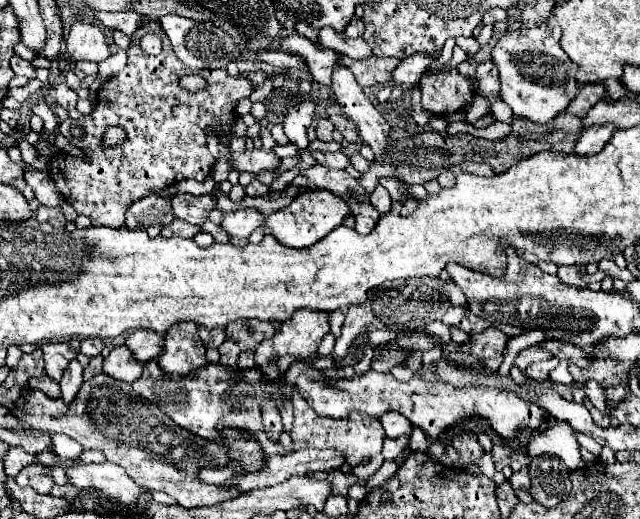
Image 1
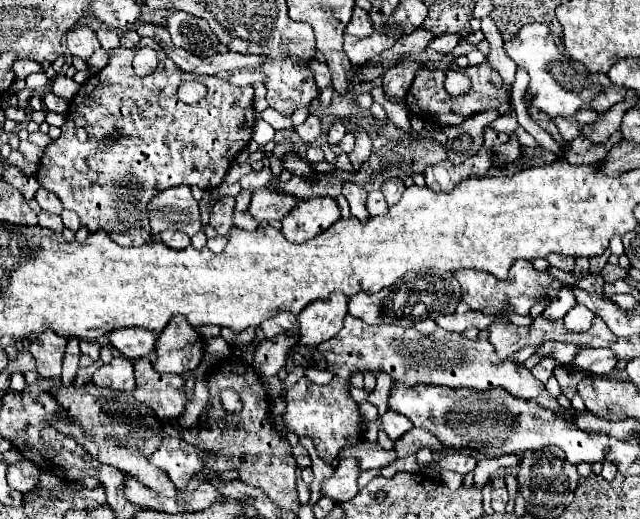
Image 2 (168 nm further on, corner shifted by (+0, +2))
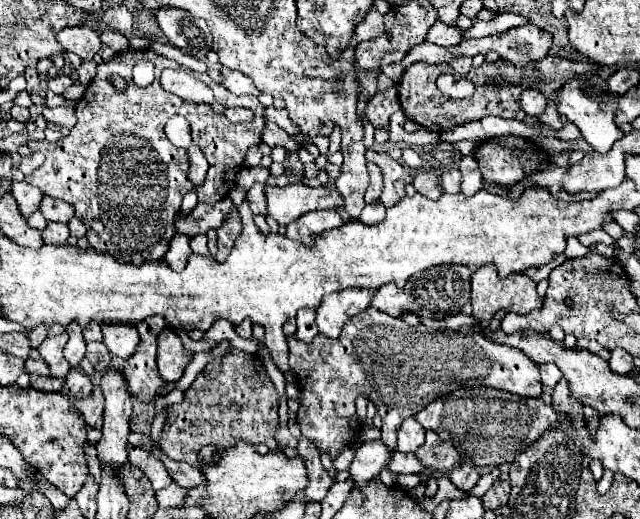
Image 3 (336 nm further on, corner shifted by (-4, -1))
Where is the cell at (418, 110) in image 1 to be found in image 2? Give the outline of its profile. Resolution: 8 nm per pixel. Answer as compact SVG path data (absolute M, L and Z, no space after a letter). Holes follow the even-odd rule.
M441 35L441 37L435 37L431 41L429 49L439 51L439 53L449 53L461 39L463 39L463 35Z

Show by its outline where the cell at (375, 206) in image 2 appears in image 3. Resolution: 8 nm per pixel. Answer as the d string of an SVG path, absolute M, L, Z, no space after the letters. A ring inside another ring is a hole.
M377 200L375 204L367 204L361 212L361 222L363 224L379 224L385 218L385 206L381 204L381 200Z

